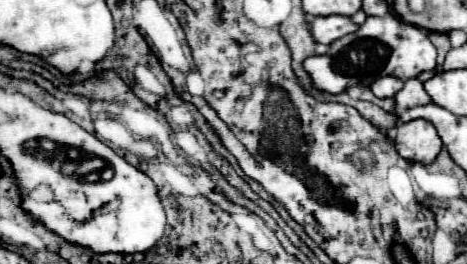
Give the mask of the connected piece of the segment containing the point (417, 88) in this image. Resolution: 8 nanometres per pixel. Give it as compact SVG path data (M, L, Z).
M415 77L407 79L405 87L395 95L395 107L399 109L411 109L417 105L427 105L427 103L431 103L431 97L425 93L423 83L417 81Z

